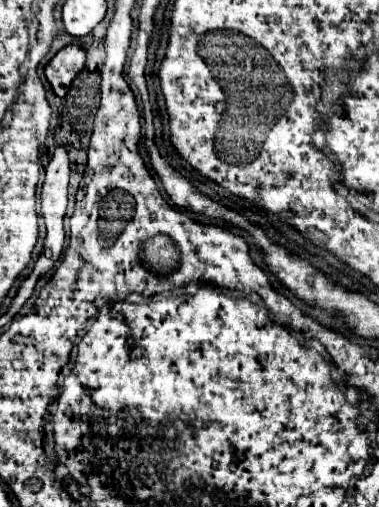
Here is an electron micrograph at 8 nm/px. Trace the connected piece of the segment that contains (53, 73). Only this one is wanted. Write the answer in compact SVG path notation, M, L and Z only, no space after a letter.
M80 46L62 48L44 68L44 74L56 96L66 96L72 80L84 70L86 54Z

